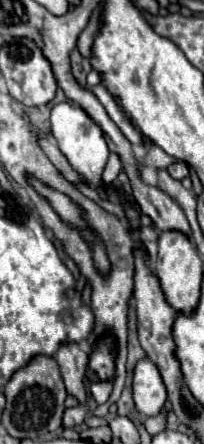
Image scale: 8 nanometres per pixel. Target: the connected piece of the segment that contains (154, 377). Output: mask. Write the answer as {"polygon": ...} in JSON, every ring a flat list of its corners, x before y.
{"polygon":[[142,359,136,363,134,369,134,403,140,413,146,417,158,415,158,411,164,407,166,401,166,389,164,383,160,381,160,373,152,361]]}

